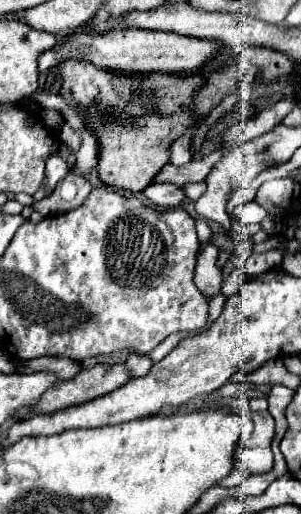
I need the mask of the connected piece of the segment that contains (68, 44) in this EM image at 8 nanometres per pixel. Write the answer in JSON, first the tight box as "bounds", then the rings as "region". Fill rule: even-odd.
{"bounds":[37,27,219,76],"region":[[[131,27],[131,29],[115,29],[107,33],[75,33],[67,37],[65,41],[57,43],[55,47],[43,51],[37,61],[39,76],[45,75],[51,67],[55,67],[59,61],[65,61],[65,59],[83,59],[103,69],[117,69],[117,71],[129,71],[129,73],[145,73],[145,71],[175,73],[175,71],[189,71],[189,69],[201,67],[211,57],[215,57],[217,49],[219,49],[219,43],[215,41]]]}

